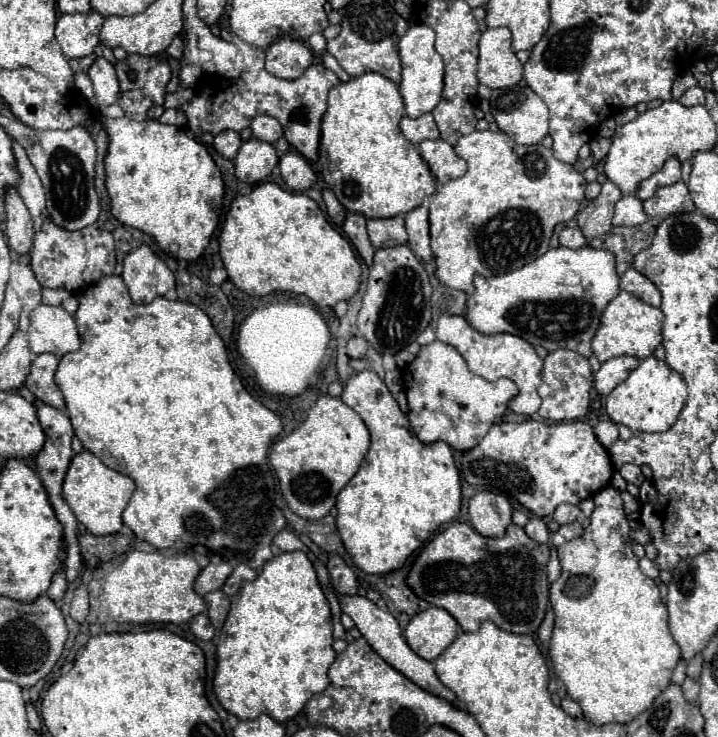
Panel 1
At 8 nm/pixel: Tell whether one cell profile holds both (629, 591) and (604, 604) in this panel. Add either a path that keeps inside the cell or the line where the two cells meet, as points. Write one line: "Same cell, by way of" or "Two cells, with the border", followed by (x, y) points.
Same cell, by way of (628, 592)

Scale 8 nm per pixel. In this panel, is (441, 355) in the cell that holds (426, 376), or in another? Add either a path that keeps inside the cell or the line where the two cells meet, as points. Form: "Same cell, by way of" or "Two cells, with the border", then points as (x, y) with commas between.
Same cell, by way of (435, 367)

